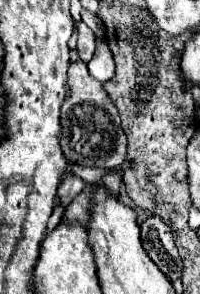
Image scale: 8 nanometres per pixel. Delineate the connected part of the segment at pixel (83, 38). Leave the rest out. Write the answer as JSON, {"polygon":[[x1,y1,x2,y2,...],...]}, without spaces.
{"polygon":[[82,21,75,23,75,29,78,31,77,53,79,59,89,63,95,51,95,34]]}

